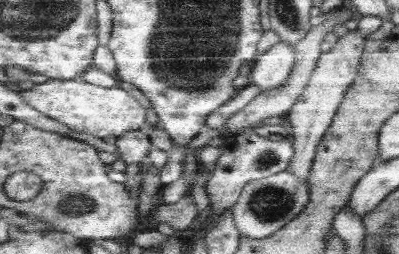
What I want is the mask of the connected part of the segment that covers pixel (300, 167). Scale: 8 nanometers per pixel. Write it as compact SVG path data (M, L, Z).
M349 31L338 38L336 44L319 58L319 63L312 73L311 79L301 94L301 97L288 114L294 144L294 157L288 167L288 172L302 178L310 179L310 172L317 154L318 146L332 125L345 94L353 82L361 65L366 38L357 31Z

